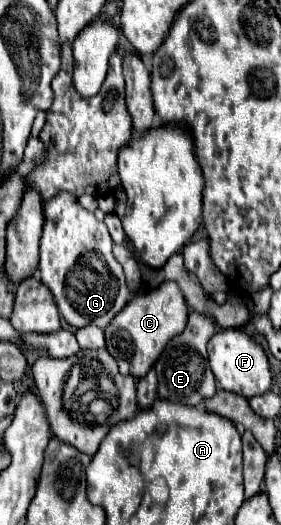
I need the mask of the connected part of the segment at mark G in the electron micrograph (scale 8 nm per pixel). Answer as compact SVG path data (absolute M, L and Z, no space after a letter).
M60 192L44 204L38 278L52 290L60 314L74 328L88 324L106 328L130 300L122 266L112 254L112 238L106 224L98 222L96 216L84 210L68 192Z

